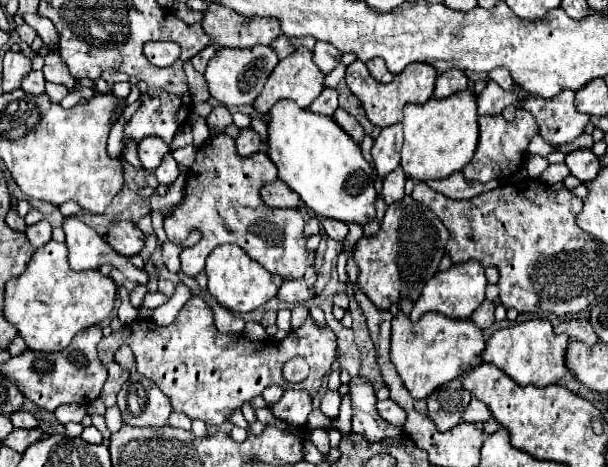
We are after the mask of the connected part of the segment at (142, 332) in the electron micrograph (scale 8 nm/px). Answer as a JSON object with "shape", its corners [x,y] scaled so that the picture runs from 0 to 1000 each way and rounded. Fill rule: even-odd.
{"shape":[[[321,634],[308,642],[278,698],[262,698],[248,681],[225,681],[160,737],[163,767],[179,792],[179,809],[166,835],[166,857],[176,874],[189,869],[192,839],[212,805],[212,792],[189,775],[189,754],[202,737],[209,737],[222,762],[225,797],[248,809],[281,857],[285,882],[298,882],[314,899],[327,895],[344,912],[367,908],[387,874],[396,874],[400,861],[426,848],[433,827],[456,822],[469,835],[505,835],[518,848],[554,762],[551,711],[541,698],[521,698],[512,677],[462,732],[416,732],[403,715],[363,715],[354,702],[347,660]],[[485,762],[498,762],[512,784],[508,809],[492,822],[472,818],[462,801],[465,779]]]}

